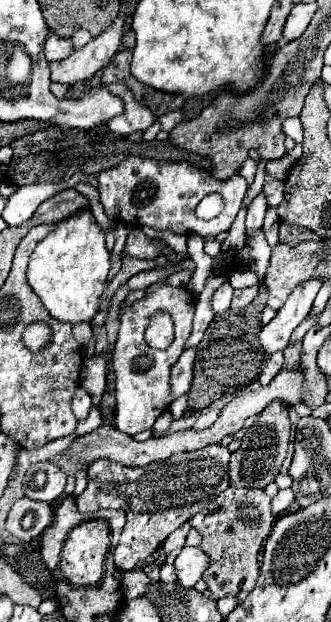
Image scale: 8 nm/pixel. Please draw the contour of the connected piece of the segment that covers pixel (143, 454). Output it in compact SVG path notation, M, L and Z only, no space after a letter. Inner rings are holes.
M235 403L223 407L223 413L221 417L217 419L215 425L211 425L209 429L203 429L203 431L195 431L195 429L187 429L187 431L177 431L177 433L169 433L169 435L163 435L163 437L151 437L147 441L135 441L133 437L129 435L123 435L121 431L109 427L109 425L103 425L99 429L95 429L93 433L83 435L83 437L77 437L73 441L73 445L69 447L69 459L75 459L75 461L95 461L95 459L101 459L101 457L107 457L111 461L117 461L121 465L127 465L127 467L141 467L141 465L149 465L153 461L163 461L163 459L169 459L171 455L177 455L177 453L185 453L185 451L197 451L197 449L203 449L205 445L211 445L211 443L221 443L223 437L227 435L233 435L237 433L241 427L243 427L243 421L247 419L247 413L239 407L235 407Z

